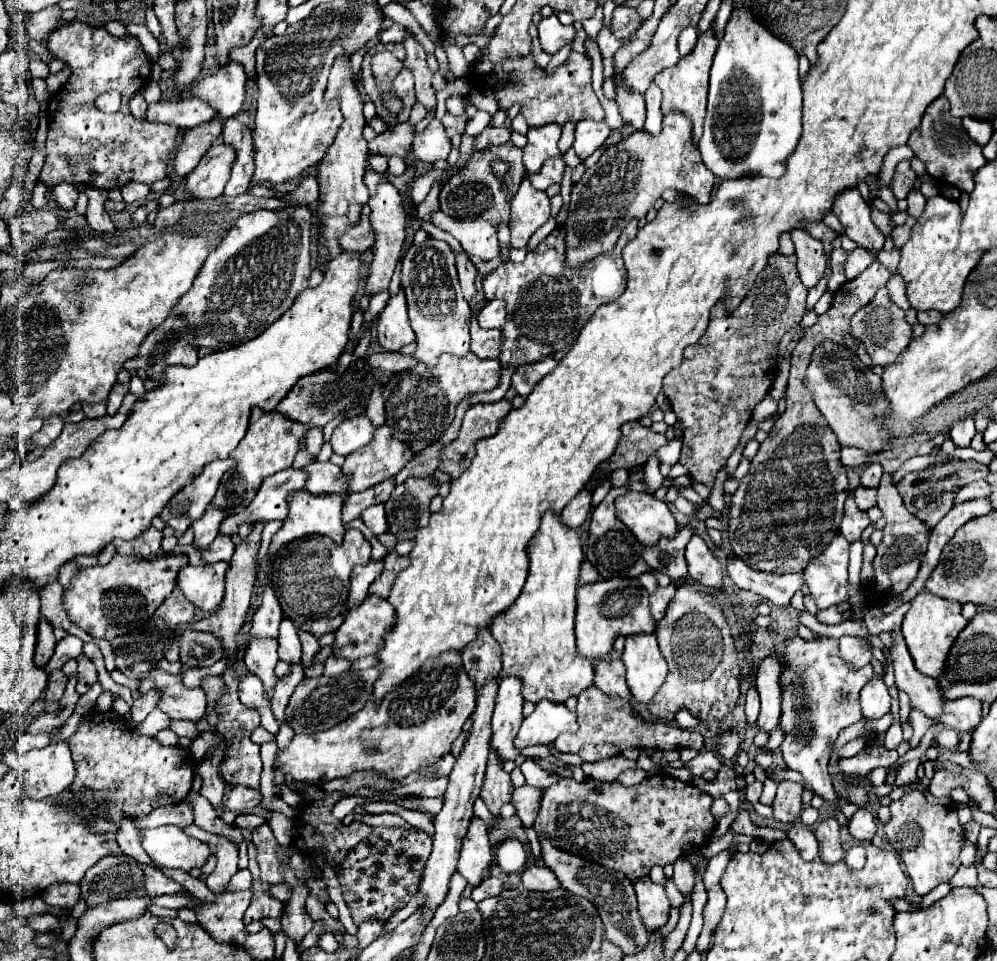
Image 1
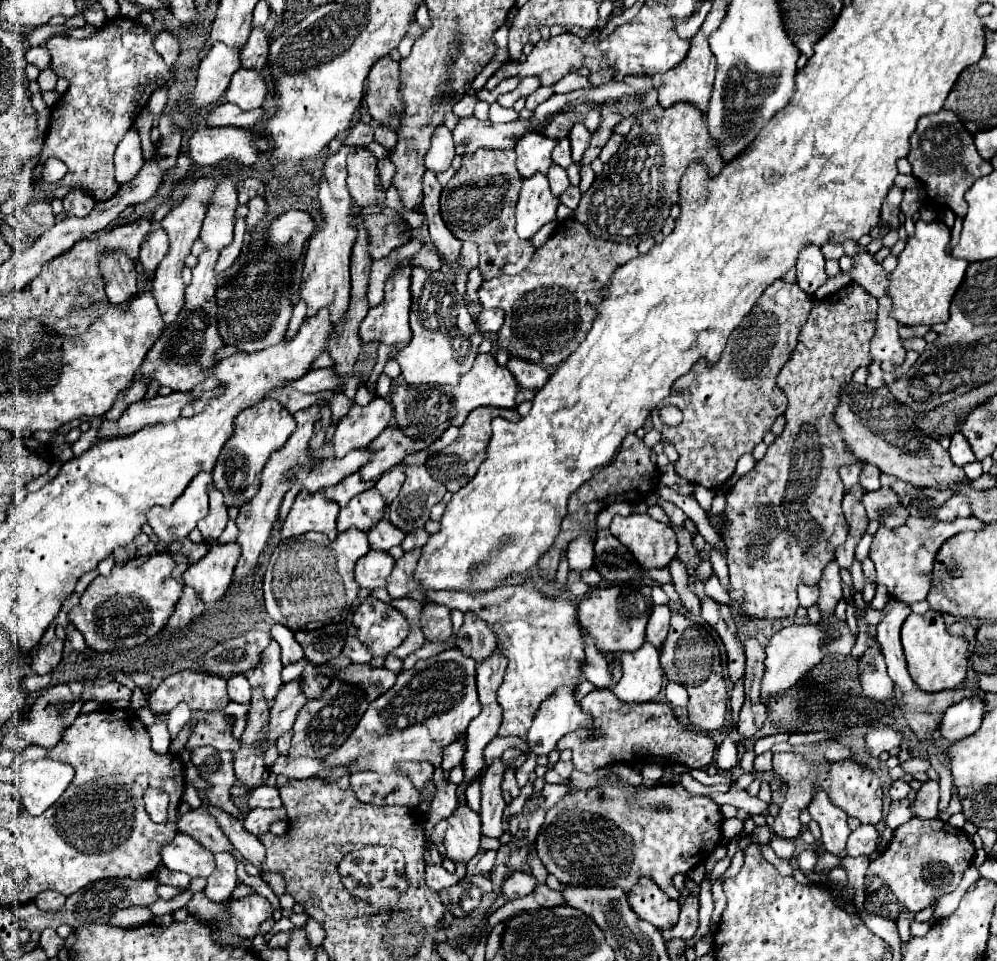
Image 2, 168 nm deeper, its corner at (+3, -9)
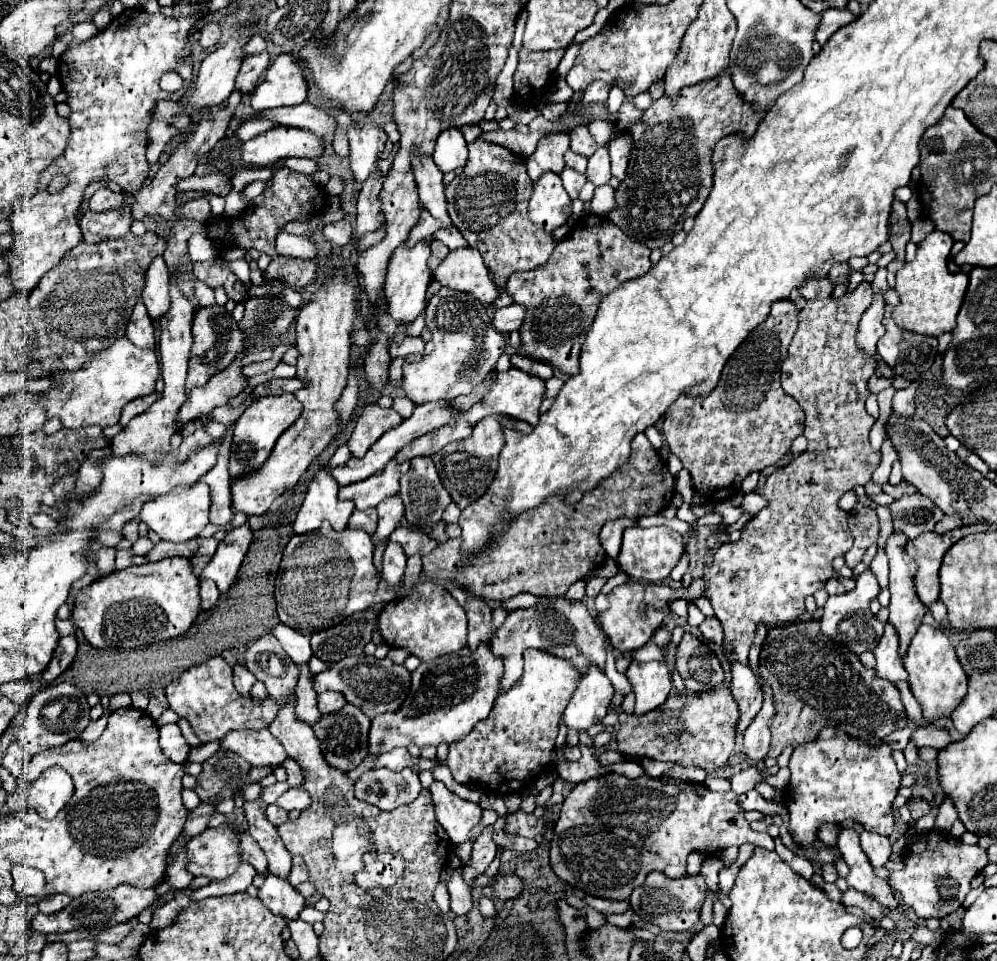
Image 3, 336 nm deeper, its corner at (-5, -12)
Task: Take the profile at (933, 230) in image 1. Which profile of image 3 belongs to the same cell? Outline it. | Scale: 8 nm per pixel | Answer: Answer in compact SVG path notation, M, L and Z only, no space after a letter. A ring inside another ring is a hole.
M932 232L920 244L916 258L906 262L900 272L896 272L896 292L900 294L900 304L892 310L892 318L902 330L924 334L924 336L940 336L944 332L952 332L956 326L956 316L964 300L964 292L968 286L966 274L950 274L948 272L948 254L954 240L946 232Z

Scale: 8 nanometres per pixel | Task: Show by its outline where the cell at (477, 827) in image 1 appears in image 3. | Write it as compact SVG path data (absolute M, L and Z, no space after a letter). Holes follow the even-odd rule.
M432 782L430 792L436 810L436 820L448 832L450 840L454 844L466 842L470 830L480 822L482 808L474 802L458 798L442 782Z

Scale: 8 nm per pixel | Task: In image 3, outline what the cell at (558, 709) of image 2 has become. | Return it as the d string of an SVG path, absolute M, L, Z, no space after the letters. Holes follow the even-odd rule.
M590 666L564 710L566 726L574 730L586 730L592 724L600 722L606 716L612 696L614 686L606 674L598 670L598 666Z

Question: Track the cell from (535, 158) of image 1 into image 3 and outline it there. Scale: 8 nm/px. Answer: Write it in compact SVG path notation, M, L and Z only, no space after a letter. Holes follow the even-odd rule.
M550 132L538 140L536 152L526 160L528 174L536 182L544 172L560 174L564 170L564 152L570 148L566 132Z

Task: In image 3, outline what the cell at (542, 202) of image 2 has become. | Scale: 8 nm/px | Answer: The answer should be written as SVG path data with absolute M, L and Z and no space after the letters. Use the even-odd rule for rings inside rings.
M546 172L538 182L534 182L528 214L530 220L542 226L546 232L566 224L566 220L572 216L572 200L566 194L558 174Z

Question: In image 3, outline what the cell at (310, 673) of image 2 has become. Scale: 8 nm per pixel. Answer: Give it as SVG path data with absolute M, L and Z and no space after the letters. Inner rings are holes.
M324 692L318 696L318 708L322 714L334 714L342 710L344 704L346 704L346 698L342 698L342 694L338 692Z

